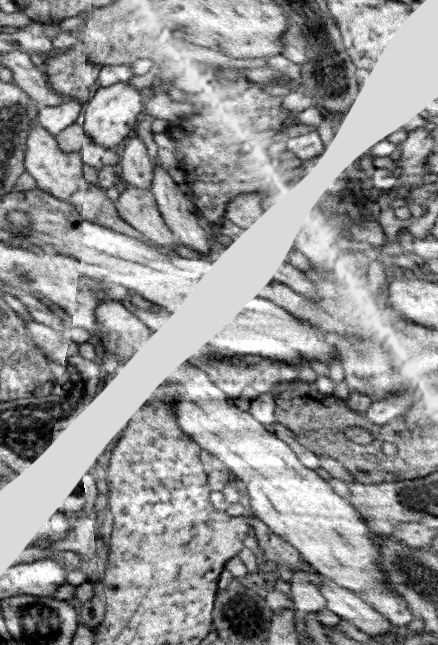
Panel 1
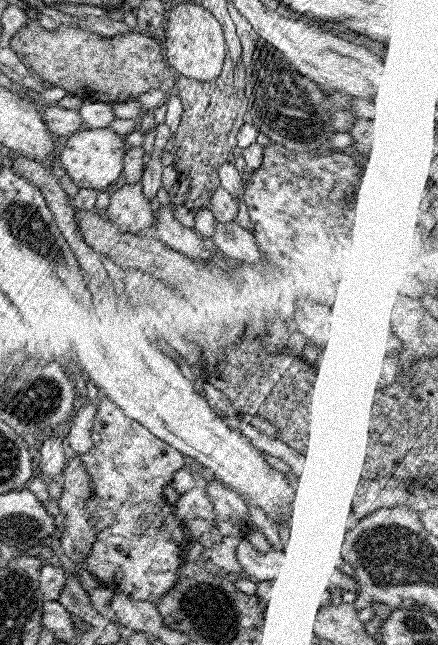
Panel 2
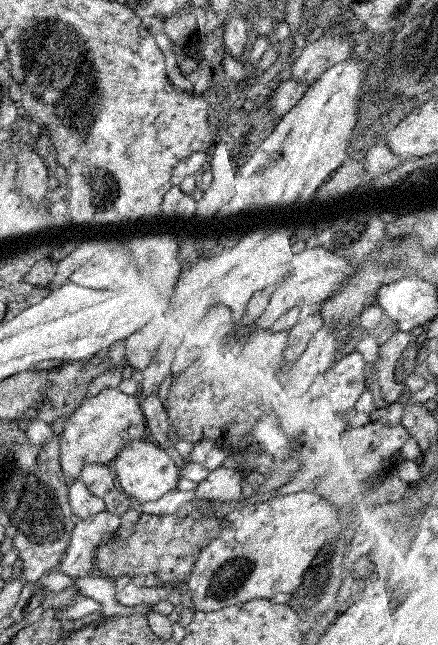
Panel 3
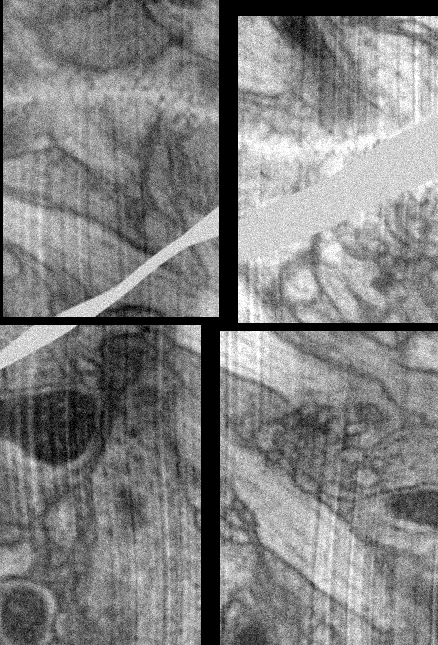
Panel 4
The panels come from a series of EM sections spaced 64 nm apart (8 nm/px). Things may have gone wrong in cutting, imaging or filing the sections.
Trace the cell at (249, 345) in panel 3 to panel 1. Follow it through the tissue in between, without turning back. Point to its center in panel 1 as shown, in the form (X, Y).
(244, 210)

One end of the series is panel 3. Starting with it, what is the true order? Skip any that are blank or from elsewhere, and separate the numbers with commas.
3, 4, 1, 2

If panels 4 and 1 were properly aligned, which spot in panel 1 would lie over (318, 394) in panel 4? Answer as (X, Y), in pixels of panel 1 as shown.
(315, 361)

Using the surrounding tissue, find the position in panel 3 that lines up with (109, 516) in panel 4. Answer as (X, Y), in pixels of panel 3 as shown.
(83, 185)

